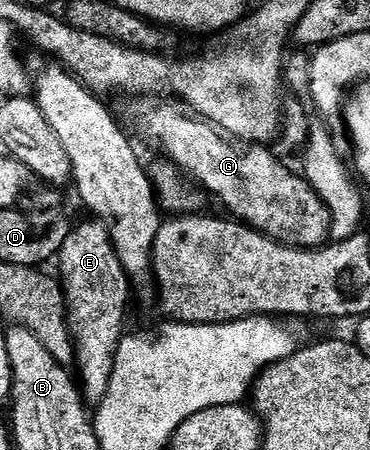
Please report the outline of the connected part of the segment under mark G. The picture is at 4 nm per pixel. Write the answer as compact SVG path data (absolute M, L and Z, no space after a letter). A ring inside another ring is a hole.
M139 96L128 102L131 103L127 106L127 118L135 125L136 132L151 142L159 142L160 148L167 153L164 155L170 161L194 179L208 195L216 194L223 201L224 208L228 210L226 213L232 219L242 222L244 226L251 226L283 246L298 246L301 250L314 250L328 245L331 238L331 217L325 200L317 196L317 192L308 184L306 178L298 173L291 174L289 167L282 166L275 159L271 148L233 138L227 131L214 126L206 118L199 117L184 103L167 96Z

